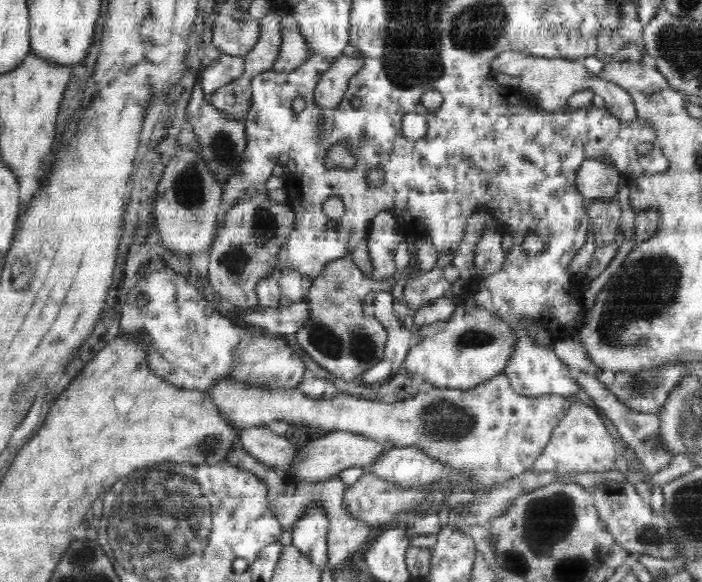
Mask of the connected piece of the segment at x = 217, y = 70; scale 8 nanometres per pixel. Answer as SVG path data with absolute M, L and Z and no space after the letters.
M220 53L220 56L210 63L199 75L199 84L203 88L205 98L211 96L226 84L239 78L245 69L244 57L230 56Z

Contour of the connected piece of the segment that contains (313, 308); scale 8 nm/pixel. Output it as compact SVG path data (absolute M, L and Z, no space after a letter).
M390 211L379 212L370 221L368 233L354 248L354 252L329 262L322 274L307 284L310 318L299 332L293 335L293 343L300 344L300 348L314 362L345 381L357 381L366 370L380 362L385 354L387 344L385 328L382 323L378 323L375 316L368 316L363 312L363 300L367 294L371 291L390 290L394 300L416 298L416 288L424 288L426 278L436 278L438 268L443 270L454 258L455 251L439 254L436 266L430 272L416 270L410 275L406 294L403 294L407 280L400 279L396 282L393 278L398 272L395 263L396 247L403 242L402 233L398 231L394 218L396 216Z

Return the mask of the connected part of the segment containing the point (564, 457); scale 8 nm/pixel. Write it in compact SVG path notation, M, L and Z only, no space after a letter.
M577 402L566 412L560 424L554 427L549 443L529 470L557 472L567 478L574 478L580 472L605 474L609 470L614 470L614 461L623 450L623 444L614 423L602 410Z

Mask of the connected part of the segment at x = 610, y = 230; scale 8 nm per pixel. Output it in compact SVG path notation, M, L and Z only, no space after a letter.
M616 195L588 201L587 213L591 222L590 232L597 246L613 241L618 245L624 242L625 236L619 230L621 208Z

